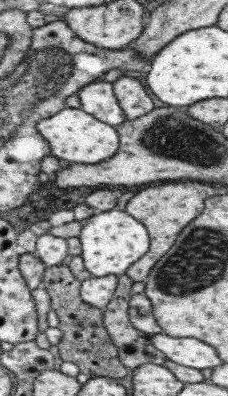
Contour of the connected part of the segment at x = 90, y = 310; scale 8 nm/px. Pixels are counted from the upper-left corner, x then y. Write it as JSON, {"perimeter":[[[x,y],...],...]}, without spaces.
{"perimeter":[[[62,265],[45,267],[39,287],[47,291],[51,309],[57,315],[58,329],[62,331],[60,343],[56,345],[62,361],[70,361],[77,365],[79,372],[88,378],[104,376],[112,379],[124,377],[128,369],[118,361],[116,347],[109,339],[102,323],[100,308],[84,303],[79,296],[80,282],[70,273],[69,268]]]}

